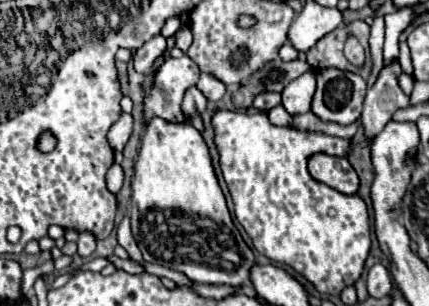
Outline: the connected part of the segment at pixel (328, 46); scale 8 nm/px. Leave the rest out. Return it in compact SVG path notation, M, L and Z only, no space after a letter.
M355 20L351 24L341 24L337 30L323 36L309 52L307 52L307 64L313 70L325 70L325 68L339 68L355 72L355 66L343 56L343 44L349 36L355 36L363 46L369 46L369 24L363 20Z

